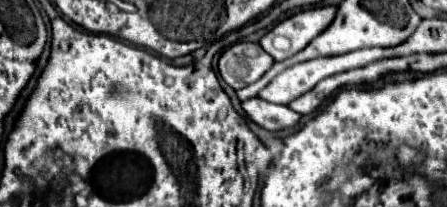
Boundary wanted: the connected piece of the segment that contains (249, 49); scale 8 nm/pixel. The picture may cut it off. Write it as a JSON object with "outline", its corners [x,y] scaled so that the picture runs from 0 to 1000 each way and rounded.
{"outline":[[[537,203],[515,222],[488,290],[488,338],[497,386],[523,435],[546,425],[559,396],[573,396],[613,290],[568,203]]]}

